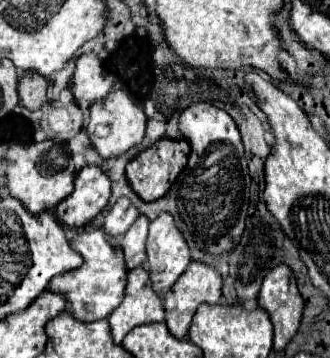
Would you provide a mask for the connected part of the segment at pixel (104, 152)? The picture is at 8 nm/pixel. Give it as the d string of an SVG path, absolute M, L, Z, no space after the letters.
M116 85L116 89L110 91L104 101L94 103L90 107L90 123L86 125L86 133L92 147L98 151L102 159L110 159L110 155L112 157L124 155L128 149L132 149L144 139L144 131L146 131L146 115L142 107L134 101L132 93L122 85Z

